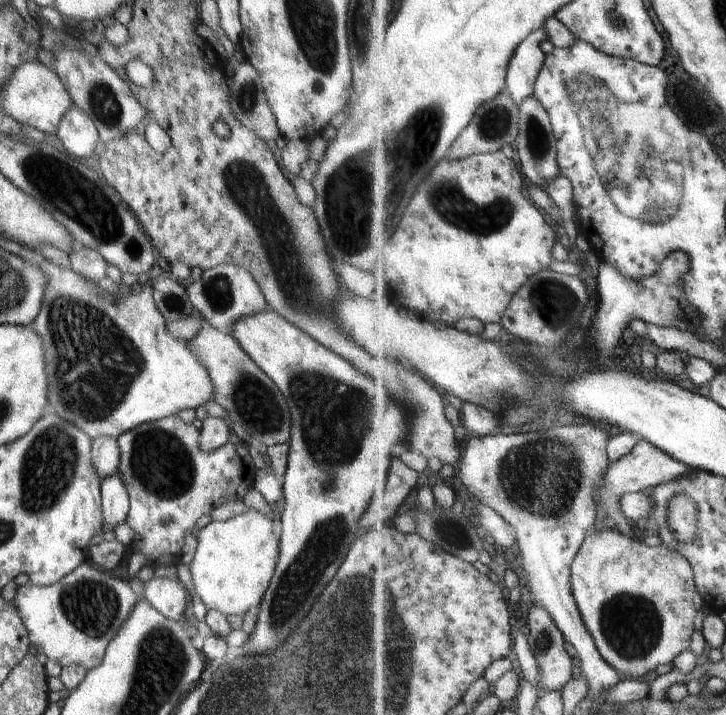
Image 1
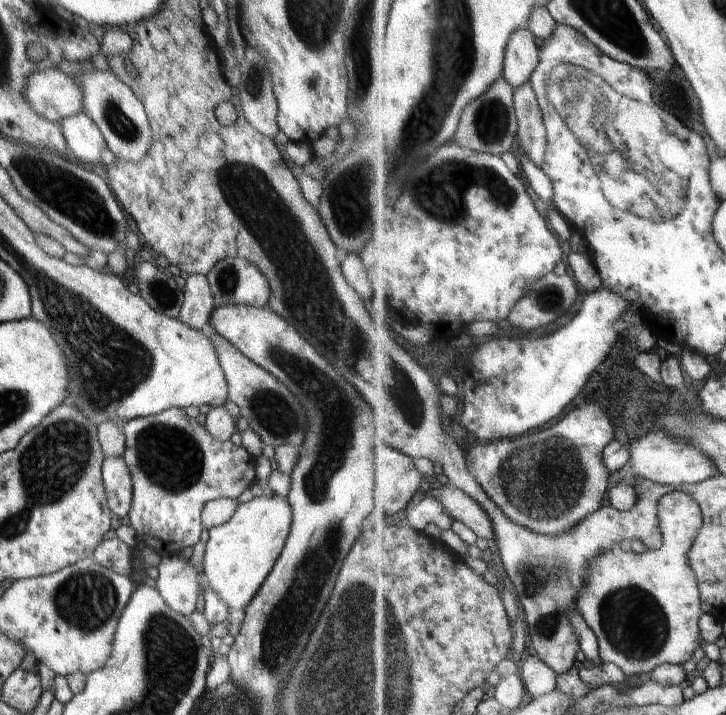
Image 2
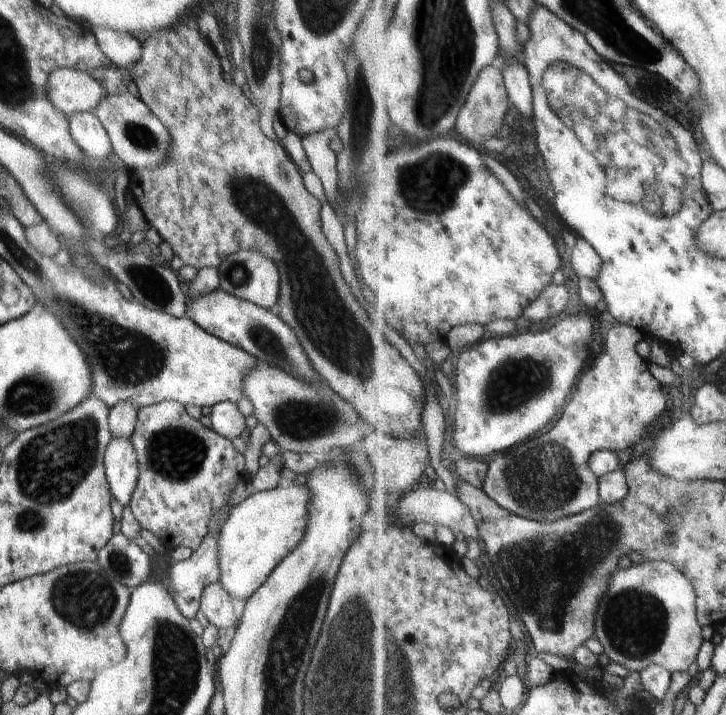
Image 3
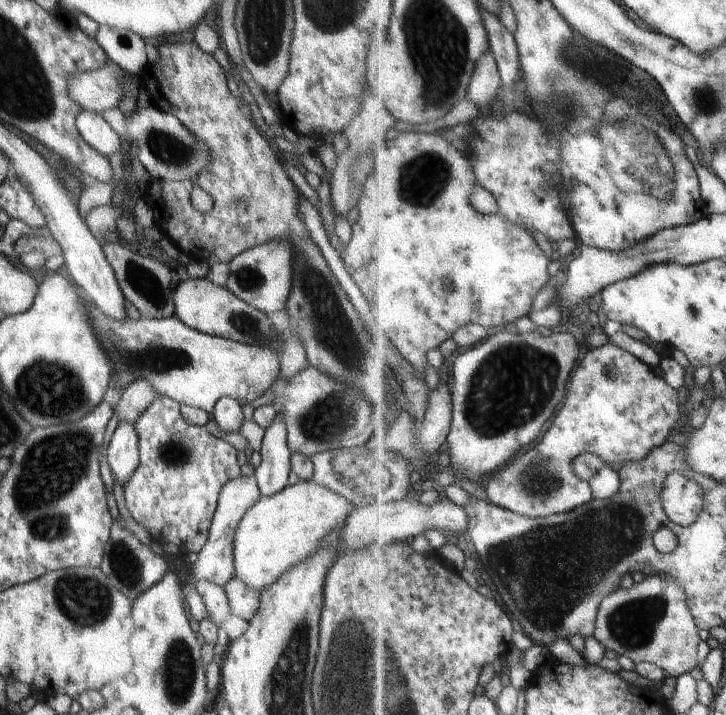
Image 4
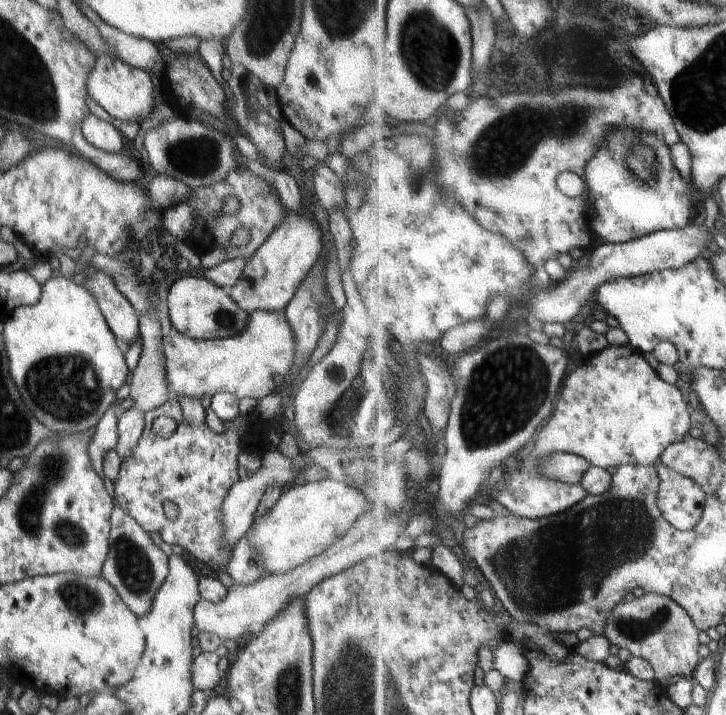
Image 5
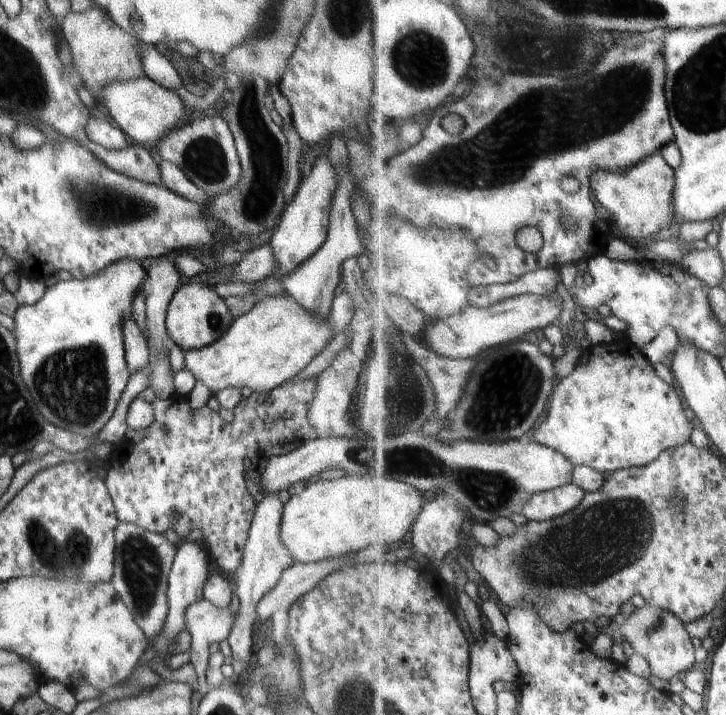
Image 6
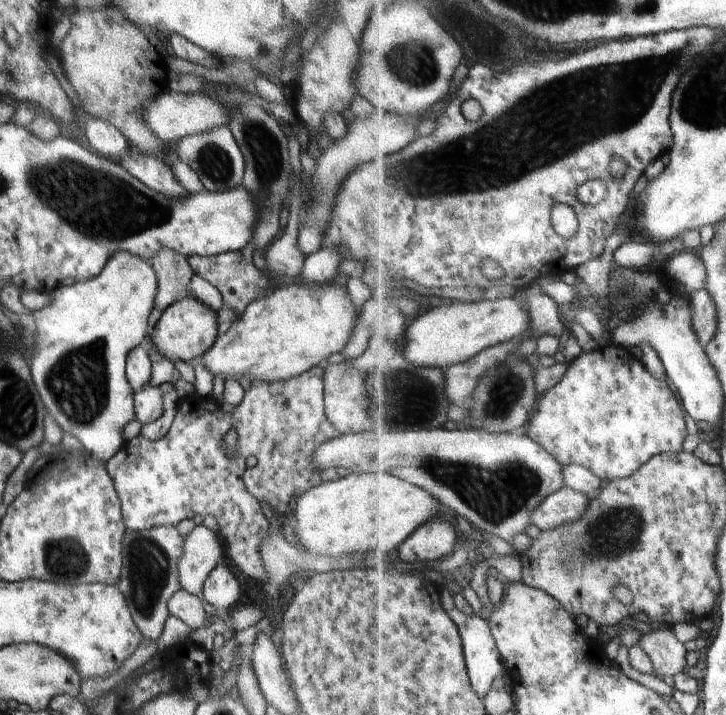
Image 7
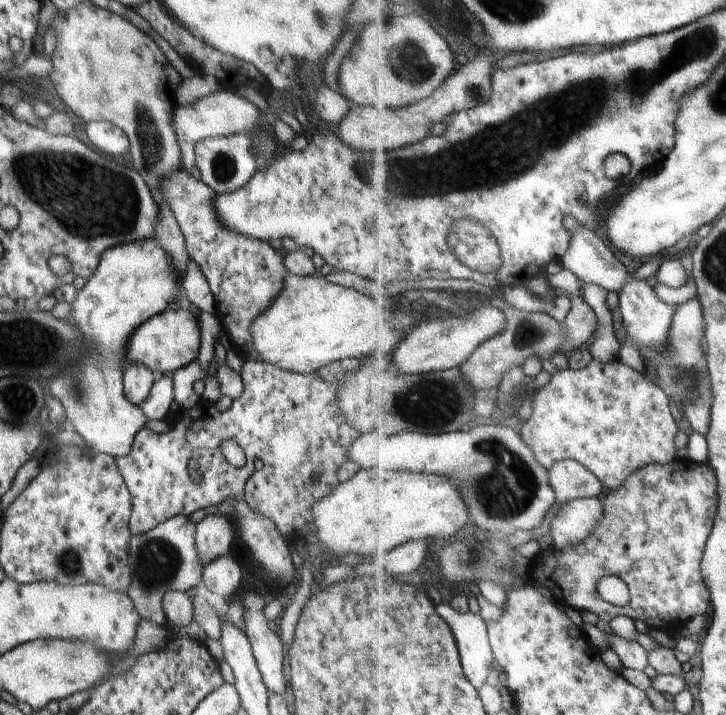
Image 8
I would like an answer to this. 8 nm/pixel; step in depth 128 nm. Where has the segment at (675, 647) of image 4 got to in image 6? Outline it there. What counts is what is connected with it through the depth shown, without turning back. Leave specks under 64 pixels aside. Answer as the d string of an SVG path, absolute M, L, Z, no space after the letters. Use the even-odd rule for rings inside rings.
M646 604L621 626L621 632L624 640L630 640L636 652L650 661L653 675L662 680L673 680L678 674L688 673L688 670L695 668L697 662L694 638L688 632L686 623L680 620L680 617L676 616L672 610L666 610L658 604Z

